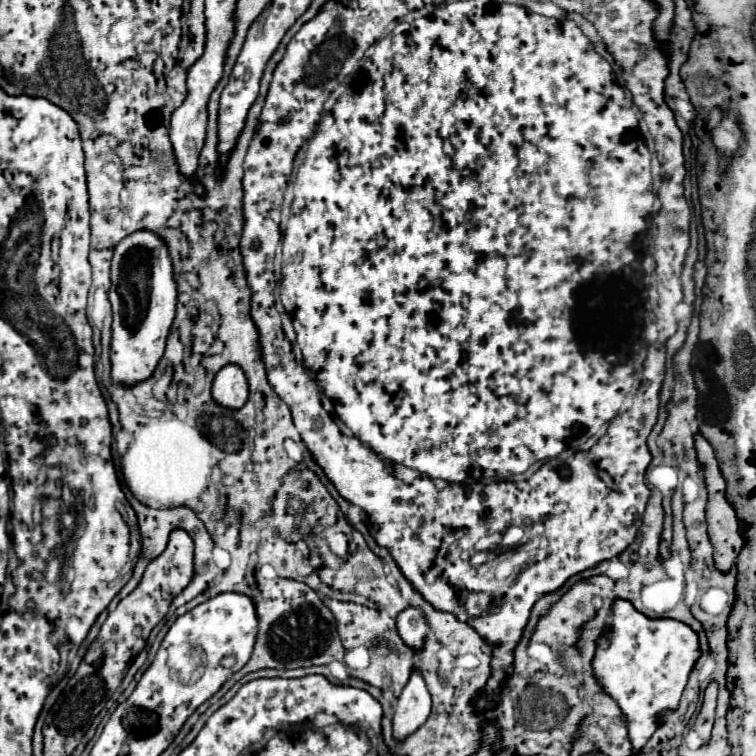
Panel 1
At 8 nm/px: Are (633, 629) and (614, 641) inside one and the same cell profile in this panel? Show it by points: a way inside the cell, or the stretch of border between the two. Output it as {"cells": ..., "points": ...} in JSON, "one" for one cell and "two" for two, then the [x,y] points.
{"cells":"one","points":[[623,633]]}

